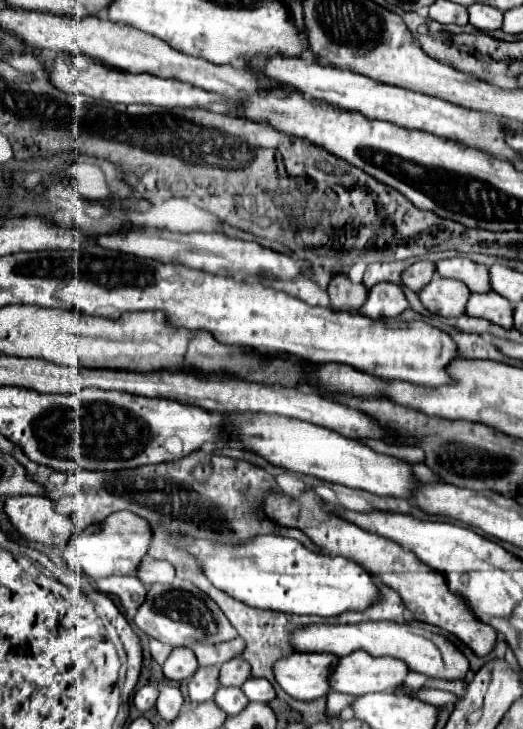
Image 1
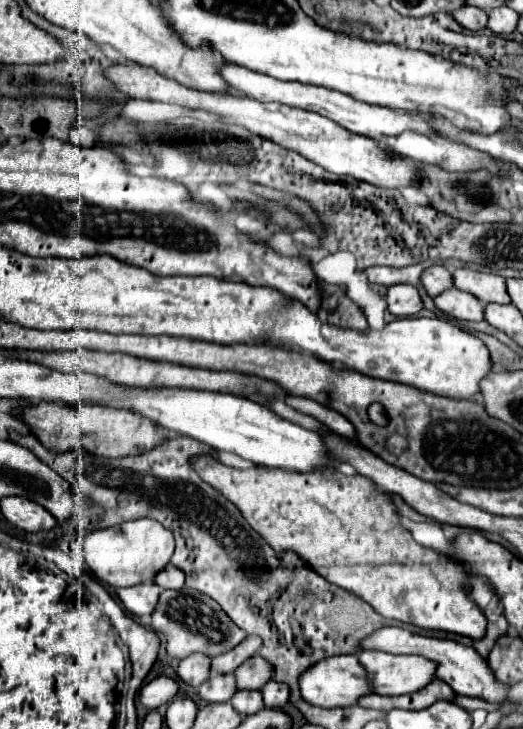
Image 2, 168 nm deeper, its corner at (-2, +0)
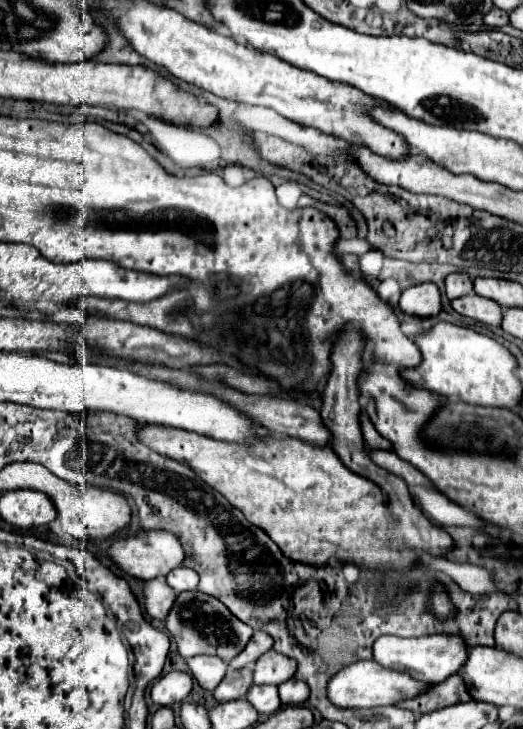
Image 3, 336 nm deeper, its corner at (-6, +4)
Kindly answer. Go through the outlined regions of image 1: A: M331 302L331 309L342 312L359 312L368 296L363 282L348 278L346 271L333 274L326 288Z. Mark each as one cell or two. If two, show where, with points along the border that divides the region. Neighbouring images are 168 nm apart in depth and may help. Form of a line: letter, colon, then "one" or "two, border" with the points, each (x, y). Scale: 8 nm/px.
A: one

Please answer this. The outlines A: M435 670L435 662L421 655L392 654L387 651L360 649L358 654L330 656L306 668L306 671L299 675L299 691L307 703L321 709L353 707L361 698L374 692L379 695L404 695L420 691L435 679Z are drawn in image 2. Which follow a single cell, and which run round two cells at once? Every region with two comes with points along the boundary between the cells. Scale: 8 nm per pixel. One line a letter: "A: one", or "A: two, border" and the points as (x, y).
A: two, border (357, 654), (357, 659), (364, 667), (366, 677), (372, 683), (374, 691)

